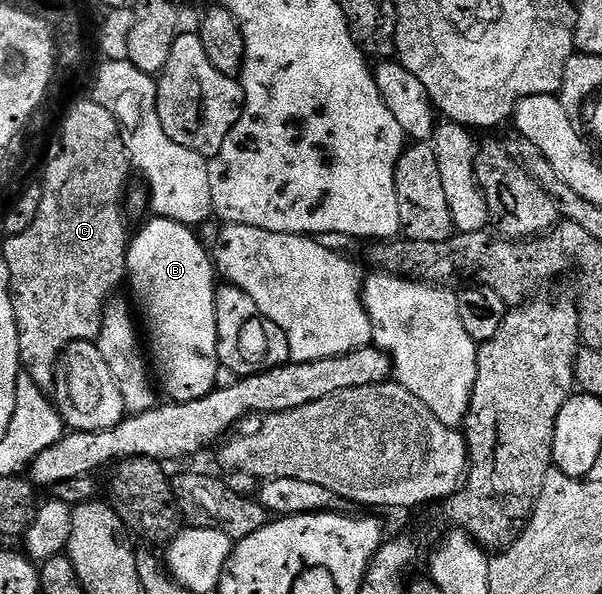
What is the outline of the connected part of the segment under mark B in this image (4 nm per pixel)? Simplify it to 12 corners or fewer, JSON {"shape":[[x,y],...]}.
{"shape":[[153,217],[125,272],[160,392],[218,384],[219,274],[190,226]]}

